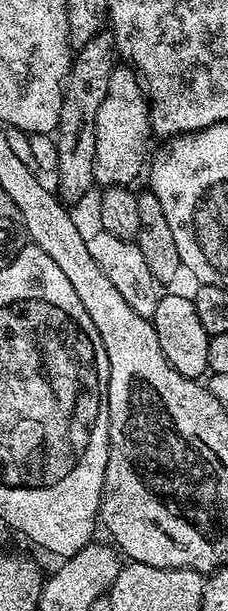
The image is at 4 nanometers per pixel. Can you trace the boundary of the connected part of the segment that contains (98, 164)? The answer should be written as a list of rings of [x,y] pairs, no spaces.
[[[116,67],[113,75],[109,79],[109,91],[105,95],[105,103],[101,103],[101,108],[97,110],[97,123],[95,124],[95,134],[97,135],[97,155],[95,156],[95,185],[99,187],[110,187],[113,185],[121,185],[124,187],[130,186],[130,181],[135,181],[139,177],[139,172],[144,172],[145,166],[149,161],[149,153],[147,157],[147,144],[153,141],[151,131],[151,103],[145,92],[144,86],[141,84],[140,78],[137,76],[134,69],[130,67]]]

